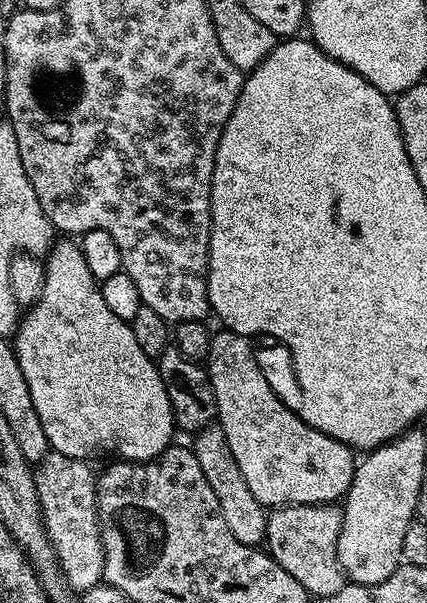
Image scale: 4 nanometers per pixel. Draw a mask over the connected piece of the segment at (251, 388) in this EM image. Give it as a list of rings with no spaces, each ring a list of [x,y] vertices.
[[[218,331],[211,342],[207,361],[209,381],[217,403],[217,420],[251,494],[269,510],[287,504],[340,501],[353,481],[354,449],[307,426],[300,414],[277,400],[253,353],[253,344],[250,337],[237,332]]]

